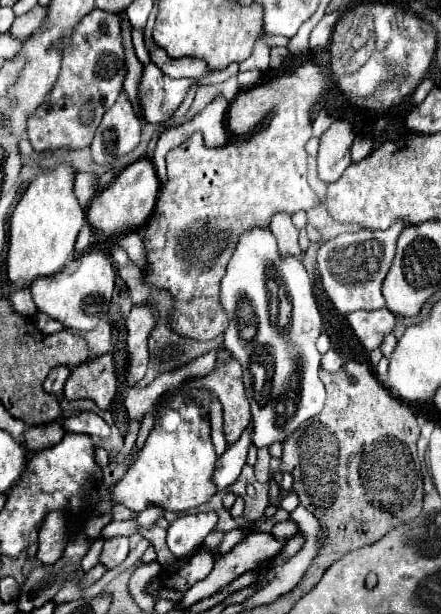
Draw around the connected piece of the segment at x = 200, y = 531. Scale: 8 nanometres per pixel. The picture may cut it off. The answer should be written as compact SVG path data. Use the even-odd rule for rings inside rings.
M187 514L177 518L167 530L167 546L177 558L185 558L203 544L205 536L217 524L217 514Z

